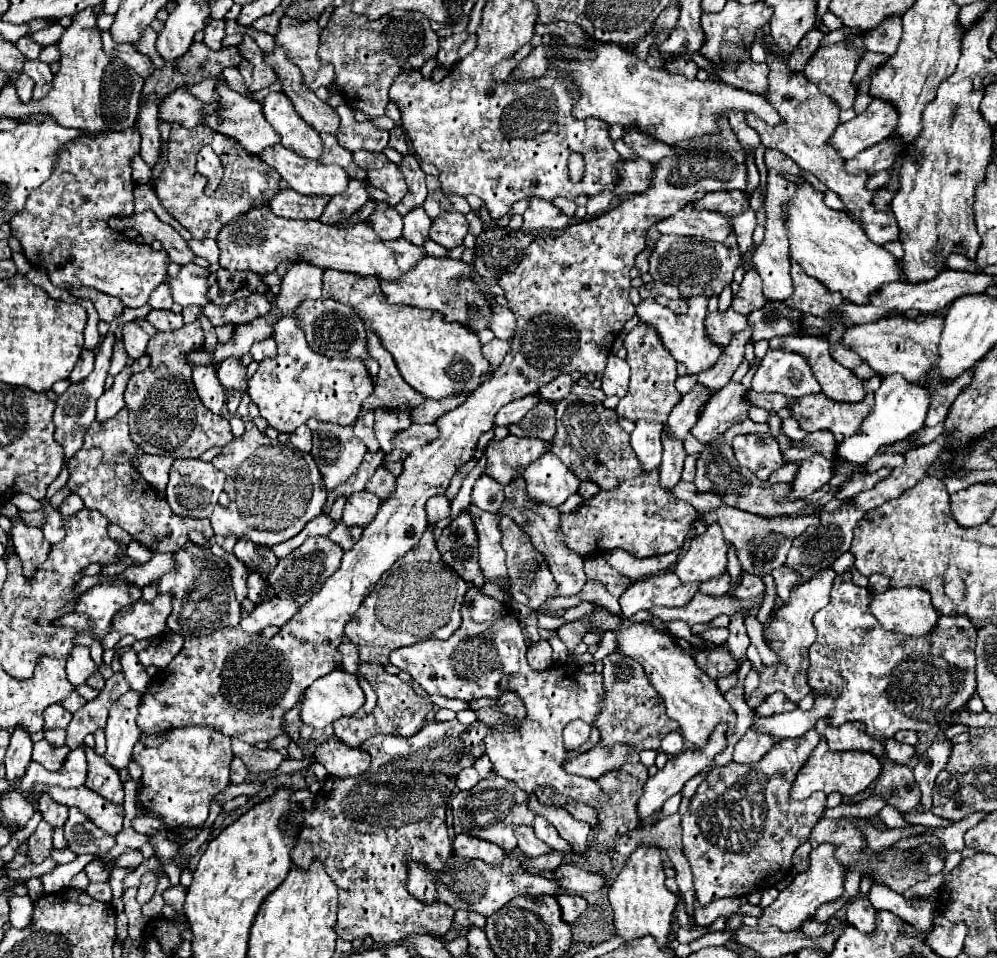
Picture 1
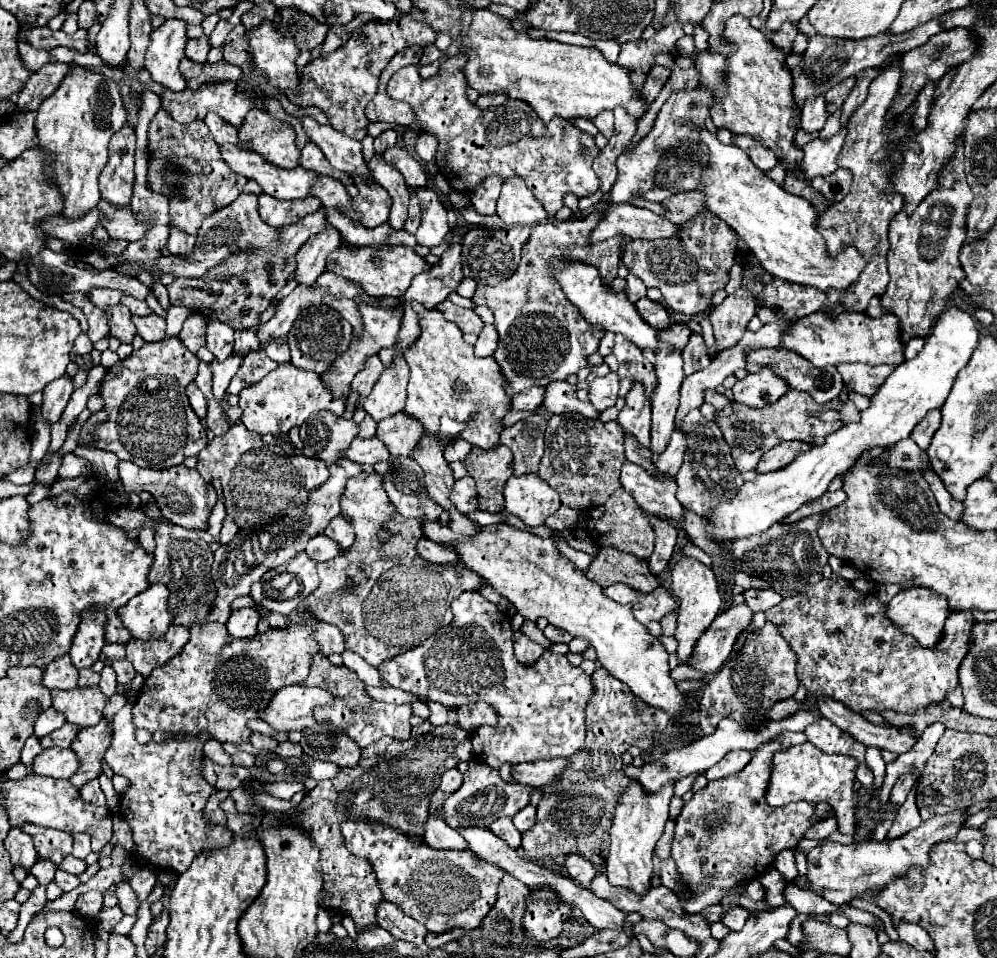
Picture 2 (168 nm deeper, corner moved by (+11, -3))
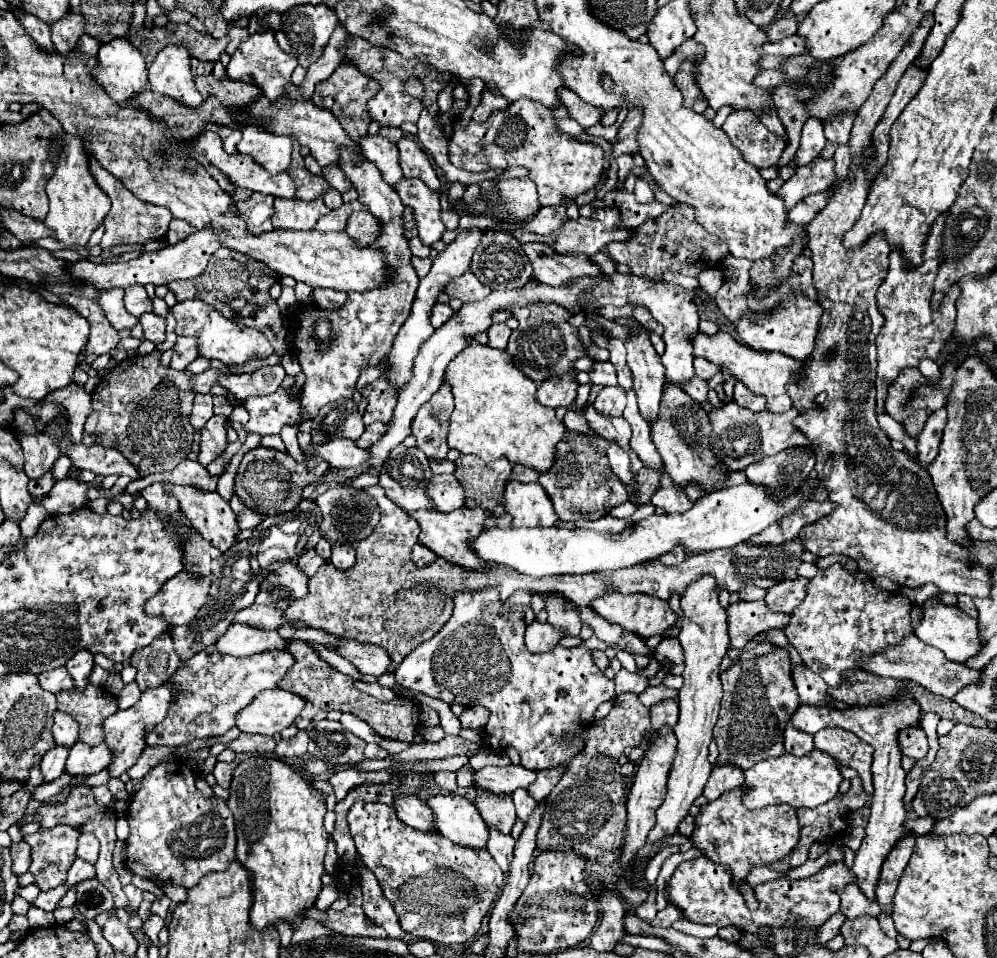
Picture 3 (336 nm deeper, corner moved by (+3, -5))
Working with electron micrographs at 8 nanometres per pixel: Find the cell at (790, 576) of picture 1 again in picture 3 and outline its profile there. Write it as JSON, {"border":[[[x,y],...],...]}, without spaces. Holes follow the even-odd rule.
{"border":[[[756,586],[756,588],[740,588],[740,598],[742,600],[762,600],[766,596],[766,590]]]}

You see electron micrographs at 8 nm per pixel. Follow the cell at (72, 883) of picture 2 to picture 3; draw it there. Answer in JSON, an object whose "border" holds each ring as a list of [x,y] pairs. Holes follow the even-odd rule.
{"border":[[[60,884],[58,888],[52,888],[52,890],[44,890],[38,894],[38,898],[32,902],[34,906],[42,908],[42,910],[54,910],[56,904],[64,898],[64,894],[68,892],[68,884]]]}

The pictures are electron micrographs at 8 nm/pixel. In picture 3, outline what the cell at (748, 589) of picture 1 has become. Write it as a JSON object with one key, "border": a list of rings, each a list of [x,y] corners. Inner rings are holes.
{"border":[[[798,578],[798,580],[788,580],[784,584],[776,584],[776,588],[770,588],[764,602],[772,612],[784,612],[790,614],[800,600],[804,600],[808,578]]]}

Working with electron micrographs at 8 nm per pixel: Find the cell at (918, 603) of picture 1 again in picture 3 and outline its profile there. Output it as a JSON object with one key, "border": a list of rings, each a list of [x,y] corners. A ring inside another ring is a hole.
{"border":[[[932,596],[930,600],[926,600],[924,604],[918,606],[922,616],[920,616],[920,622],[914,630],[914,634],[928,646],[934,646],[938,650],[944,652],[944,656],[952,662],[960,662],[964,664],[970,656],[976,656],[978,650],[980,650],[980,638],[978,638],[978,632],[976,632],[976,620],[970,618],[966,612],[962,612],[958,606],[948,606],[948,604],[942,604],[938,596]]]}

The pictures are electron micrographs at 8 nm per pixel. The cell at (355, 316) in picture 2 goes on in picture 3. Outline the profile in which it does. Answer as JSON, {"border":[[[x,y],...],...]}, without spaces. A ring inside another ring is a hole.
{"border":[[[316,288],[316,290],[314,290],[314,298],[316,298],[316,306],[318,306],[320,310],[336,312],[336,310],[340,310],[340,308],[344,306],[344,302],[346,302],[346,292]]]}

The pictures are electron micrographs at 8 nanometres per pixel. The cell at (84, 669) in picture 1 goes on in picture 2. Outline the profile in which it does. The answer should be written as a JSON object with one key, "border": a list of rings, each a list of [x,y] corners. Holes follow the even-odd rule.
{"border":[[[60,656],[56,660],[52,660],[46,668],[44,668],[44,678],[42,684],[52,690],[72,690],[76,686],[78,680],[78,670],[72,666],[68,656]]]}

